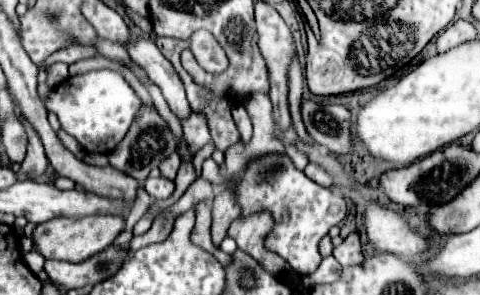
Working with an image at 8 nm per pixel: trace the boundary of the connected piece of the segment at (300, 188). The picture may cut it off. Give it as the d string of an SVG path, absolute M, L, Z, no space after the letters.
M267 155L253 161L241 175L235 185L241 205L241 215L251 215L257 211L271 211L275 217L275 227L265 239L265 247L281 255L297 275L313 273L319 263L319 241L327 235L333 225L341 225L347 215L347 203L341 193L317 185L303 171L297 171L287 155Z

